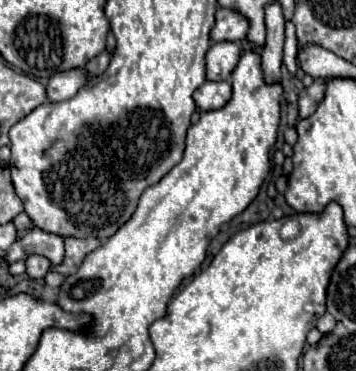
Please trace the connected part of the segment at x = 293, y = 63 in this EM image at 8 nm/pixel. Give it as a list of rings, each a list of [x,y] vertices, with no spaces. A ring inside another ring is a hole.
[[[291,22],[285,24],[285,66],[291,74],[297,72],[297,38],[295,26]]]

